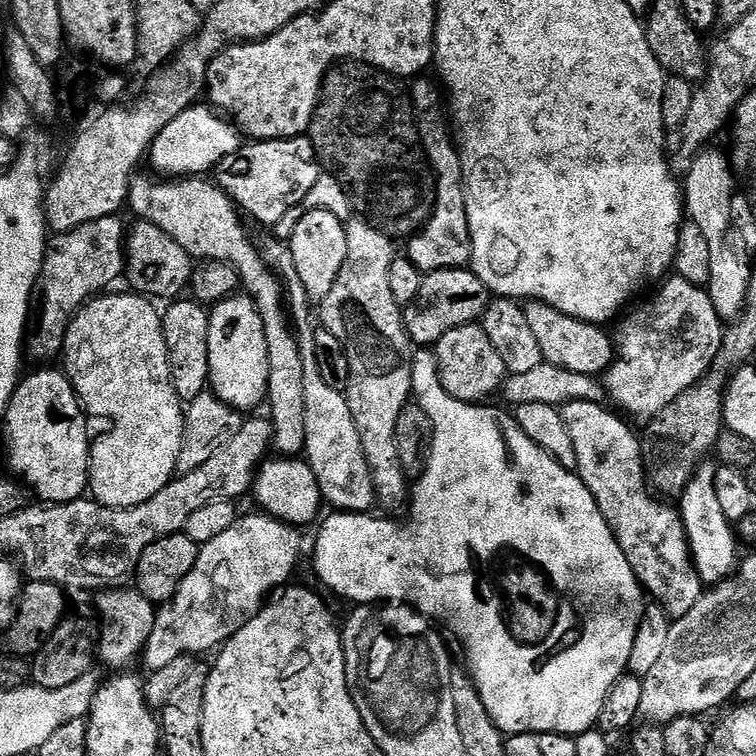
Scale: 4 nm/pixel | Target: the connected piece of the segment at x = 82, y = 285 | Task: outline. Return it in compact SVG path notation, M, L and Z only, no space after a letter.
M119 215L98 218L94 222L86 222L74 230L51 237L44 253L42 270L36 280L36 288L32 291L32 311L28 314L28 330L26 333L26 352L30 357L40 360L36 362L52 362L61 355L66 342L66 334L73 316L88 303L101 295L116 279L126 272L126 224L120 221Z

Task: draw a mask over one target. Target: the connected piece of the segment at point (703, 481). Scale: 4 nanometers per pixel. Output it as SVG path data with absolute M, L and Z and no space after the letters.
M705 462L701 464L695 478L688 483L686 490L681 495L678 504L684 528L687 530L692 558L699 571L700 579L710 586L727 580L735 572L740 560L739 543L735 529L723 513L716 492L716 470L715 463Z

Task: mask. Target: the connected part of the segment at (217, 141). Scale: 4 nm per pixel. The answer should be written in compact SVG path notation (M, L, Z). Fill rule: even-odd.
M197 102L192 107L182 110L178 118L156 135L150 149L150 161L164 178L200 178L211 168L235 157L242 147L242 133L231 119L225 118L217 109L204 102Z

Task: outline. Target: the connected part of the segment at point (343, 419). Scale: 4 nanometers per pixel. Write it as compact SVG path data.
M268 240L262 244L264 261L268 267L280 277L286 289L286 304L294 321L294 331L300 342L304 355L306 370L306 446L303 455L318 478L320 495L333 505L333 509L342 512L371 513L377 507L376 487L372 481L370 466L366 454L362 450L362 438L358 434L358 426L354 426L354 414L350 414L348 397L344 392L329 386L318 370L316 361L316 332L308 325L308 308L310 301L306 294L306 286L302 286L302 278L298 278L298 270L294 266L291 247L280 240Z

